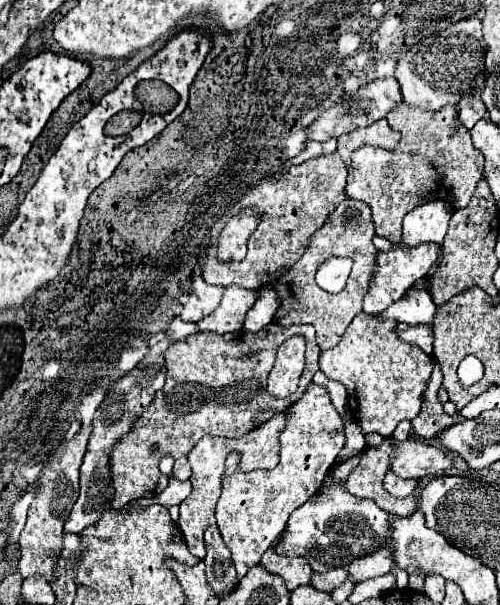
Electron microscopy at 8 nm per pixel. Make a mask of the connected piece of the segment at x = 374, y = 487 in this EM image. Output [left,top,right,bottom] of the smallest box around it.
[345,442,417,516]

